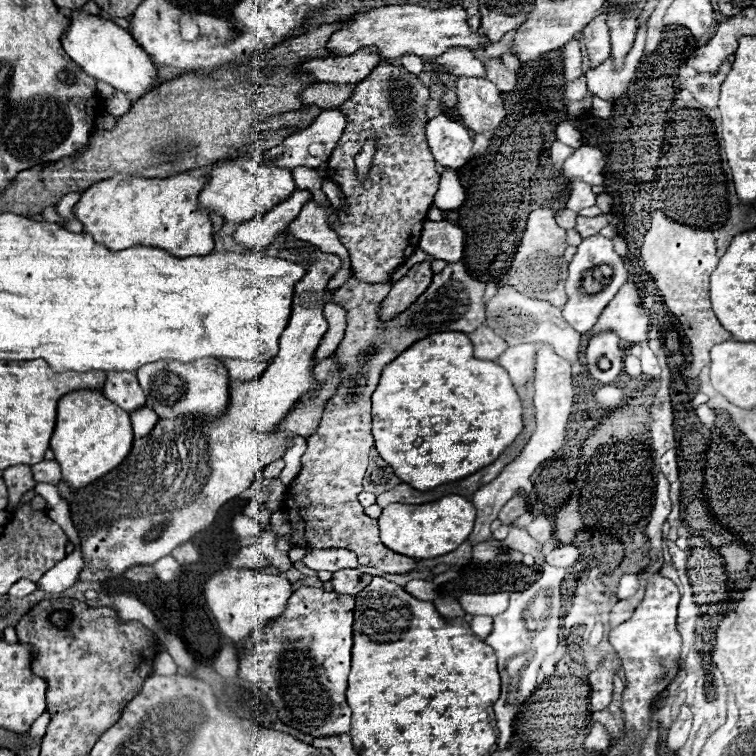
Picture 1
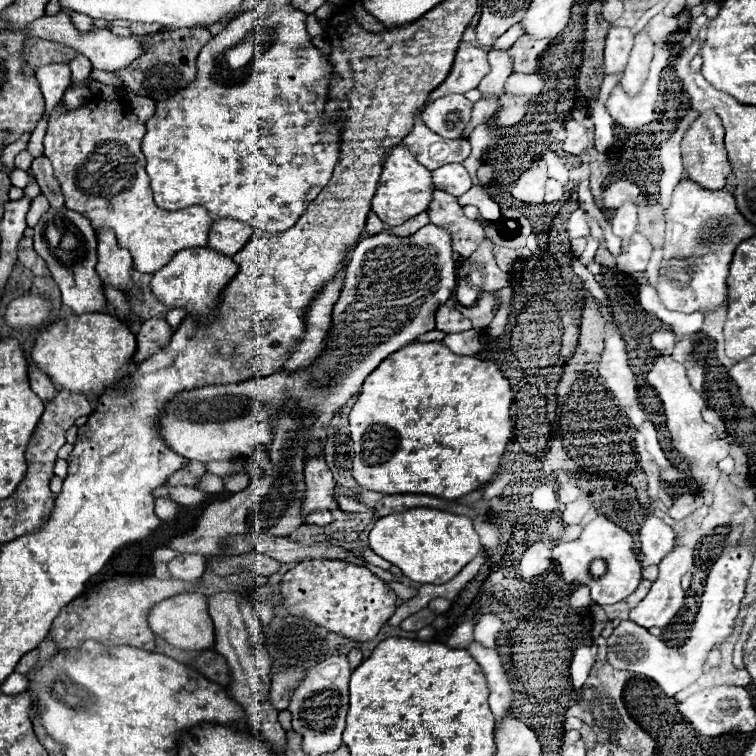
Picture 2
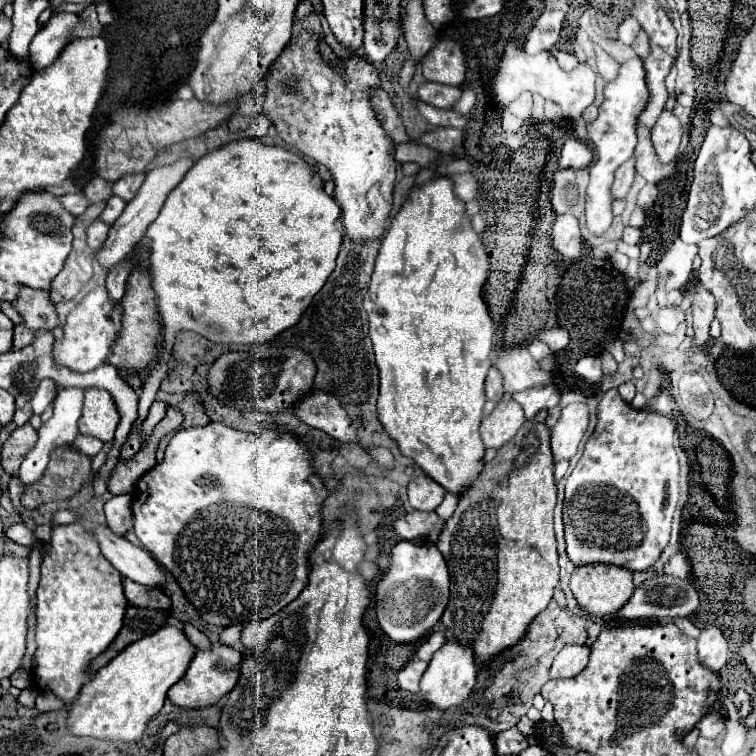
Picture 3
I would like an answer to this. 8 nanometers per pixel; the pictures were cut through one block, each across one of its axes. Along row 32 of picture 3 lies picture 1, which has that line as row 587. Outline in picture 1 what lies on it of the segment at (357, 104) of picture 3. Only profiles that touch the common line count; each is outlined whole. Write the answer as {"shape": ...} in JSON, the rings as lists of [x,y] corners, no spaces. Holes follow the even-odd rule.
{"shape":[[[300,586],[288,598],[286,610],[244,642],[246,654],[238,676],[266,692],[284,724],[310,736],[346,734],[352,718],[344,696],[350,672],[352,622],[354,596]]]}

